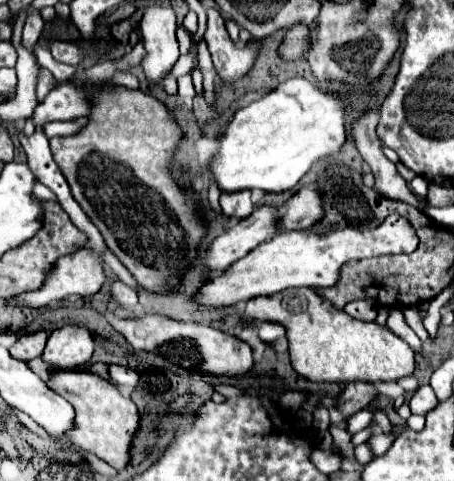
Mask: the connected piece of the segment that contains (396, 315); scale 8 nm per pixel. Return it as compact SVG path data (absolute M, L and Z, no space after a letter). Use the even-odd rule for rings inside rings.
M391 309L389 311L389 317L387 317L387 329L393 331L397 337L403 337L405 343L409 343L417 355L421 355L421 341L419 337L413 333L413 329L405 323L405 317L403 317L403 311L401 309Z

